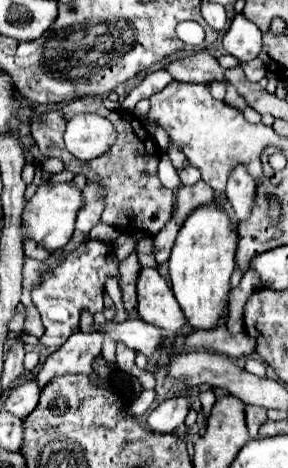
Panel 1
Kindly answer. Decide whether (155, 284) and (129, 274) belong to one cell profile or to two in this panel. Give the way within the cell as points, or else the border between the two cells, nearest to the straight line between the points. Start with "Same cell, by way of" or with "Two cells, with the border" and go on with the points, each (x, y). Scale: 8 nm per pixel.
Two cells, with the border (137, 313), (137, 283), (139, 273), (142, 271), (143, 268)

